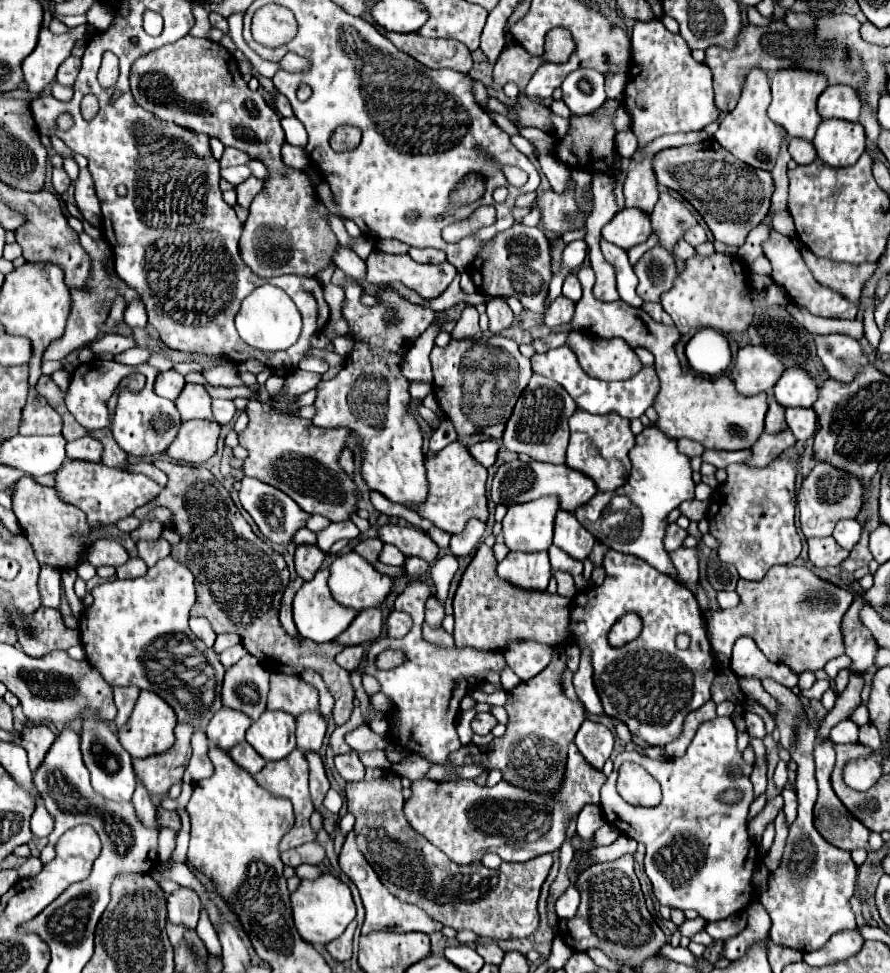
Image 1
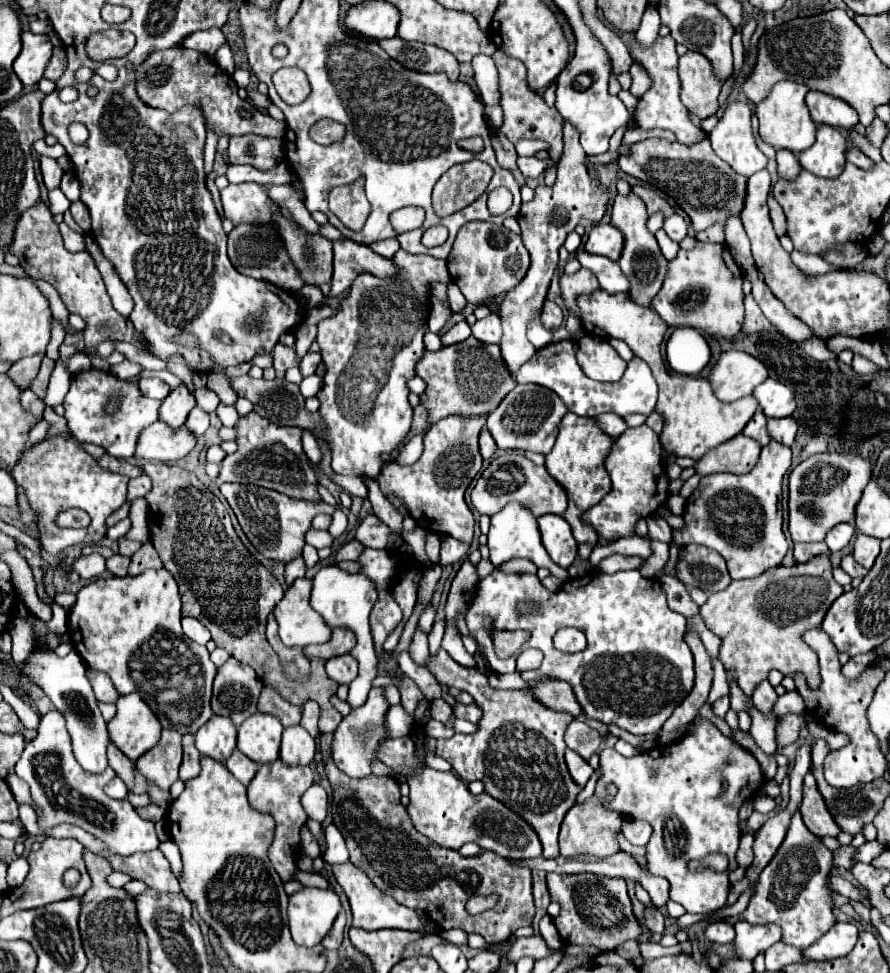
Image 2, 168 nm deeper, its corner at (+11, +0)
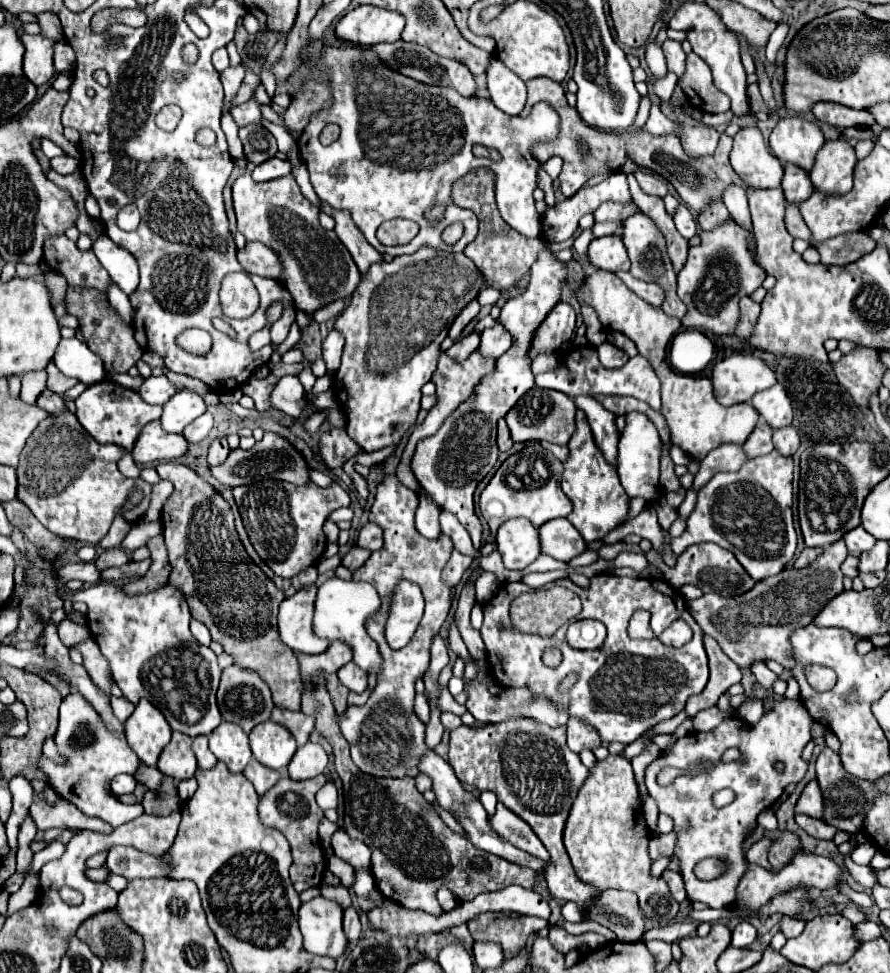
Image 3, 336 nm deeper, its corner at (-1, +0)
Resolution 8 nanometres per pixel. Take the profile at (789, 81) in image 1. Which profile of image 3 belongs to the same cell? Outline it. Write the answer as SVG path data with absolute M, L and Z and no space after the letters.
M786 117L774 127L770 135L770 149L784 165L792 163L804 171L810 171L824 141L826 139L816 123L802 117Z

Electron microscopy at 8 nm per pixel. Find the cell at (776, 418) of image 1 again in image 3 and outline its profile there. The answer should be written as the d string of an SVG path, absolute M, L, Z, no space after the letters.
M758 421L756 429L750 433L750 437L742 445L742 449L746 451L748 459L754 459L754 457L770 453L774 449L774 445L772 445L772 429L768 427L768 423Z

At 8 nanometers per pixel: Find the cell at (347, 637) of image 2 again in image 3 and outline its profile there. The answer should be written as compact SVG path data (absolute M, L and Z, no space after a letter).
M330 643L330 647L320 655L302 655L298 653L300 675L304 685L324 685L326 679L336 673L340 667L352 661L352 651L344 643Z

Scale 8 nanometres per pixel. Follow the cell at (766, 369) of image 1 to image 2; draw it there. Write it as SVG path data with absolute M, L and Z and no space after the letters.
M744 351L722 353L710 371L712 389L720 401L736 401L752 395L754 387L758 387L766 377L766 365Z

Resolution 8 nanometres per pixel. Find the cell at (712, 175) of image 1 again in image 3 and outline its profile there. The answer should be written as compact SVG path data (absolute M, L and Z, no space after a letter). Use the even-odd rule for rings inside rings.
M538 77L538 79L532 79L530 83L526 83L526 87L528 87L528 103L526 103L526 109L522 115L528 115L530 107L538 101L548 101L558 109L560 133L558 133L556 141L536 145L534 153L536 153L538 161L546 161L552 155L562 157L564 165L562 165L562 173L560 173L560 191L564 197L572 197L590 177L608 175L608 173L612 173L612 169L613 172L618 171L624 165L628 155L634 155L634 163L638 167L652 169L654 173L658 173L666 181L670 181L674 185L674 189L678 191L680 199L694 213L700 213L714 197L720 197L730 183L742 185L742 181L738 179L736 171L730 167L730 161L728 161L728 155L732 151L732 137L728 137L728 135L720 137L720 143L718 143L714 155L704 157L704 159L690 159L686 155L686 151L682 149L680 139L676 135L652 135L642 129L624 131L622 135L606 135L604 131L594 131L594 127L588 127L586 123L582 123L578 111L566 103L564 89L560 83L554 83L546 77ZM578 139L582 139L582 143L586 143L586 147L588 147L586 151L582 151L582 147L578 147Z

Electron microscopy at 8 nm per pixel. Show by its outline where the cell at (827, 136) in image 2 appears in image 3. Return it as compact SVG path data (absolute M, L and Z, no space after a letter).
M826 141L816 155L810 179L816 191L824 195L846 195L852 189L852 173L856 167L854 147L844 141Z

